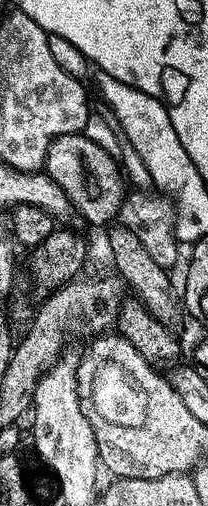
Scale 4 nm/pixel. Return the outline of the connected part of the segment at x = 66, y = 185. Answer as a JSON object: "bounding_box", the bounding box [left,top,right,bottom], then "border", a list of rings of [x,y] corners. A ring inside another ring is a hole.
{"bounding_box":[46,134,130,225],"border":[[[84,134],[63,136],[53,142],[48,151],[46,174],[67,194],[75,211],[80,211],[92,224],[111,225],[111,220],[125,211],[124,199],[130,188],[121,161]]]}

